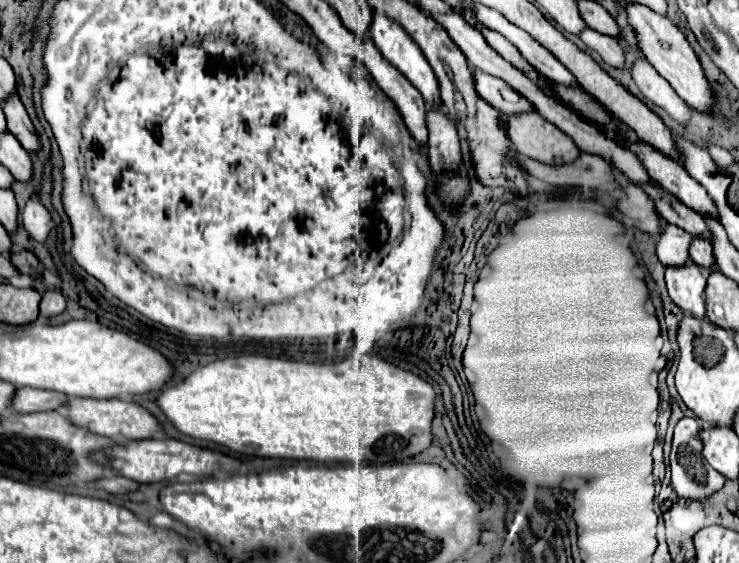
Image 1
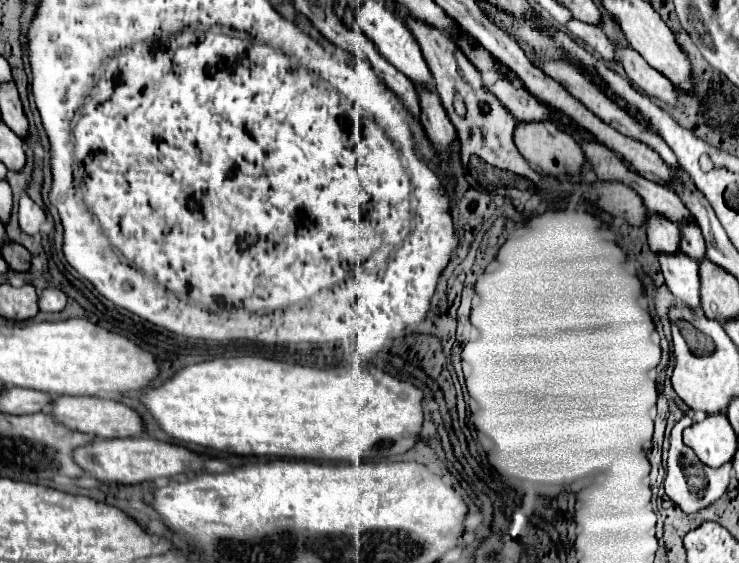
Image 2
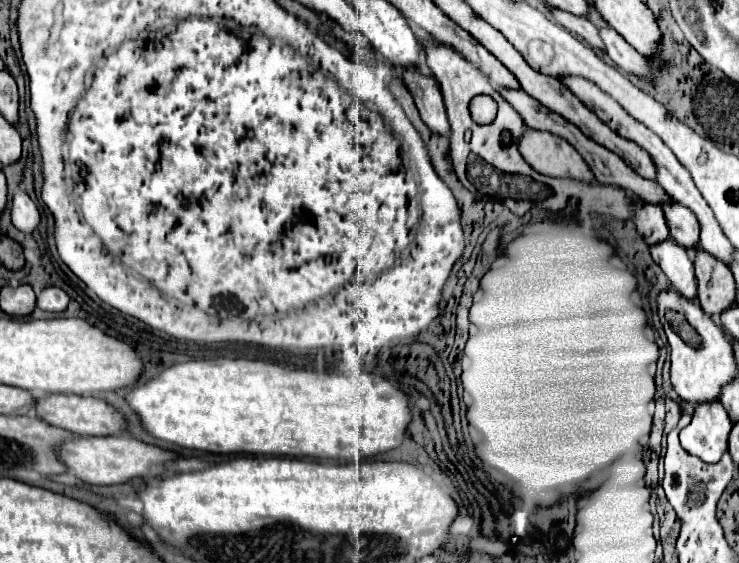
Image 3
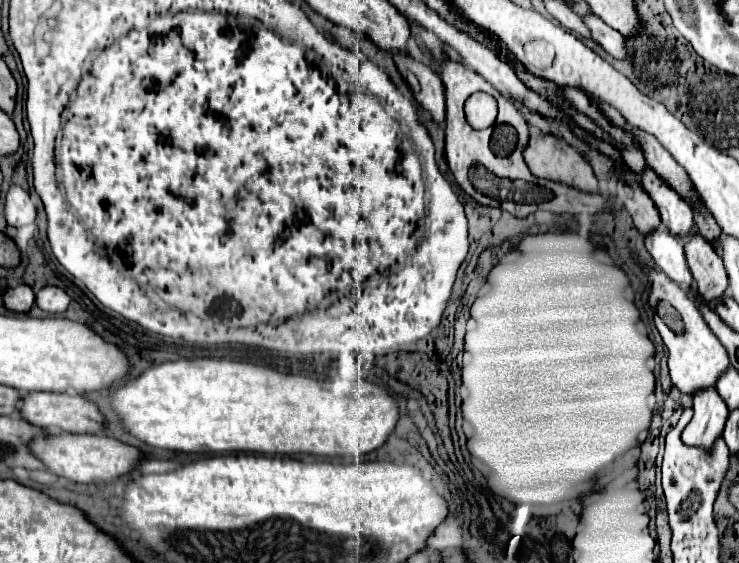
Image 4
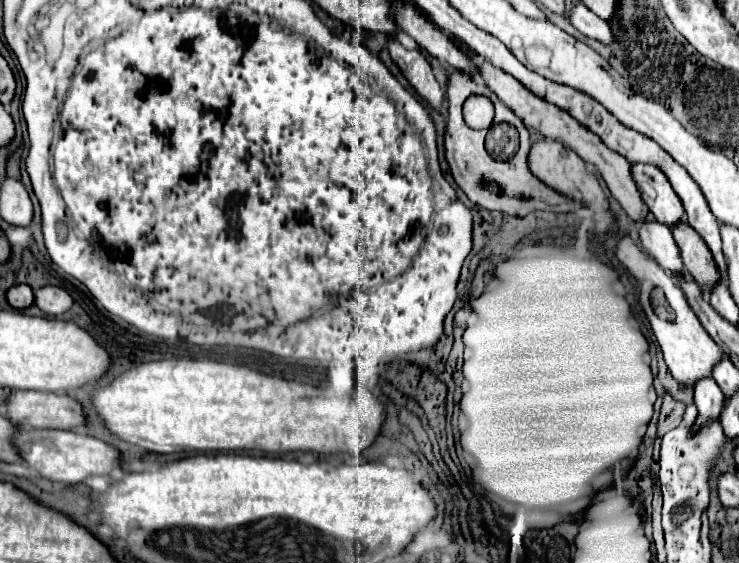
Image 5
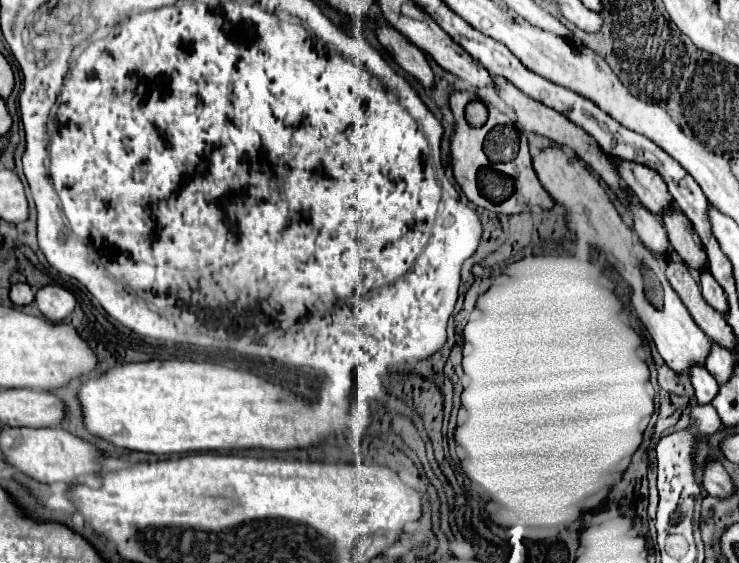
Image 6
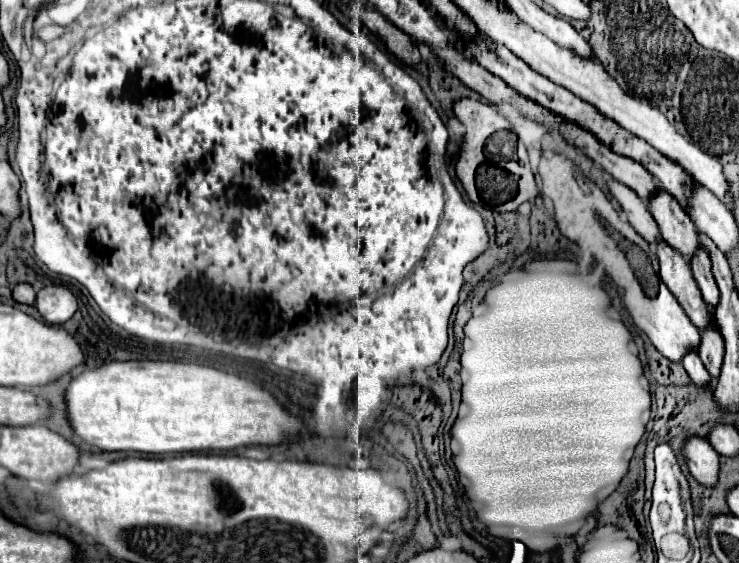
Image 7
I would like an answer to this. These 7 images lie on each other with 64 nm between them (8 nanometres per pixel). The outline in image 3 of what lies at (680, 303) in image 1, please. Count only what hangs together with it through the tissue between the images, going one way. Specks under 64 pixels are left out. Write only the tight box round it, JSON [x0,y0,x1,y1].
[650,240,698,300]

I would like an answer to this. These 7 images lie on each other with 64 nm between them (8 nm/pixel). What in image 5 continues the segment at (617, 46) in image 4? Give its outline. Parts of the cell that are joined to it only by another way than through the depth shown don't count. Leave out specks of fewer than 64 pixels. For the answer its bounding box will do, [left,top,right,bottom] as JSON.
[570,2,614,46]

